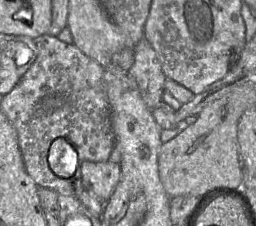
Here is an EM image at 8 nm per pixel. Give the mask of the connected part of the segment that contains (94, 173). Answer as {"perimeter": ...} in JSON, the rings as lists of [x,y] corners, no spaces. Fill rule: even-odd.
{"perimeter":[[[111,161],[80,163],[81,180],[97,199],[105,203],[112,195],[120,180],[120,165]]]}

